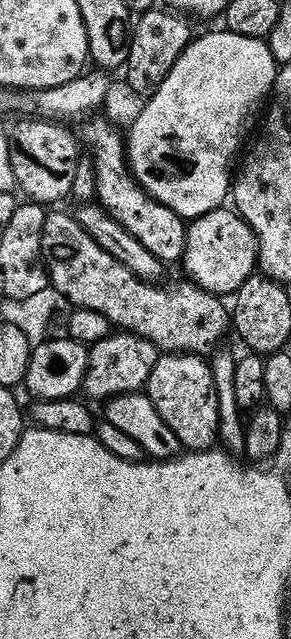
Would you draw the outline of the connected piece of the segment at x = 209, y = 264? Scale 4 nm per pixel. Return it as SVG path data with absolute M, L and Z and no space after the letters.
M221 207L207 213L205 217L195 218L187 226L187 249L182 260L183 267L188 268L188 273L193 282L199 288L205 289L208 293L217 295L235 295L240 288L252 278L258 269L258 242L252 228L244 222L239 213L228 207Z

